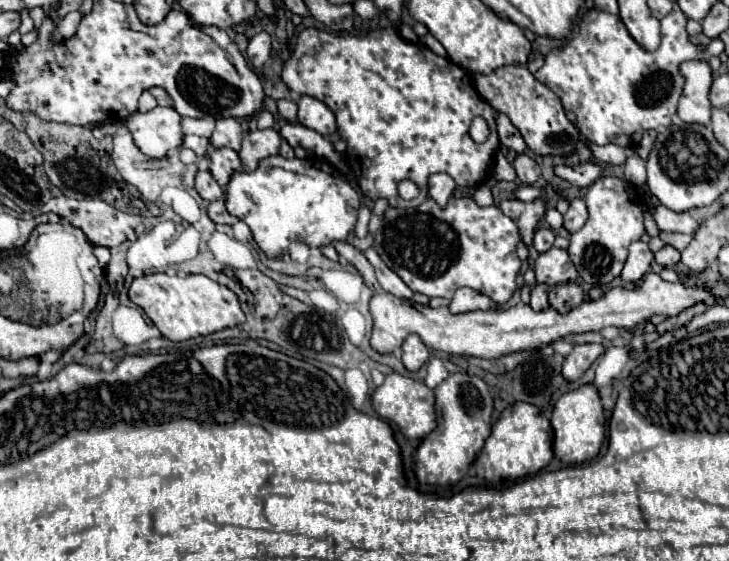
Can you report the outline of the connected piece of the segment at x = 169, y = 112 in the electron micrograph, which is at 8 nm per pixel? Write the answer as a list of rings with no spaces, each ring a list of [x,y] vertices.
[[[155,107],[153,111],[147,111],[147,113],[137,111],[137,113],[129,115],[129,119],[125,119],[125,125],[131,131],[131,135],[135,139],[135,145],[139,147],[141,153],[145,153],[149,157],[155,157],[155,159],[161,159],[161,157],[167,155],[169,149],[179,147],[181,141],[183,141],[179,121],[181,121],[181,117],[173,107]]]

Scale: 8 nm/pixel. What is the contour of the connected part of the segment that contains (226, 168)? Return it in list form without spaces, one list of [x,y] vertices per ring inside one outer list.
[[[219,147],[209,153],[209,171],[221,187],[229,181],[229,175],[239,169],[243,169],[243,165],[241,165],[239,155],[233,149]]]

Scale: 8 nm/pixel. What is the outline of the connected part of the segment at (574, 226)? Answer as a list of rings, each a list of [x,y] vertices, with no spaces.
[[[581,197],[573,199],[571,205],[569,205],[569,211],[567,211],[563,217],[565,217],[565,229],[567,229],[569,233],[581,229],[581,227],[585,225],[587,217],[589,217],[589,213],[587,213],[587,205],[585,205],[585,199],[581,199]]]

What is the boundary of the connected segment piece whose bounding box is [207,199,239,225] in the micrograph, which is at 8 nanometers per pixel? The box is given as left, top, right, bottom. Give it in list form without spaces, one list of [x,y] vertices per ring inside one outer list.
[[[223,199],[211,201],[209,207],[207,207],[207,213],[209,213],[209,219],[215,221],[217,225],[235,225],[239,221],[237,217],[233,217],[225,211],[225,201]]]

